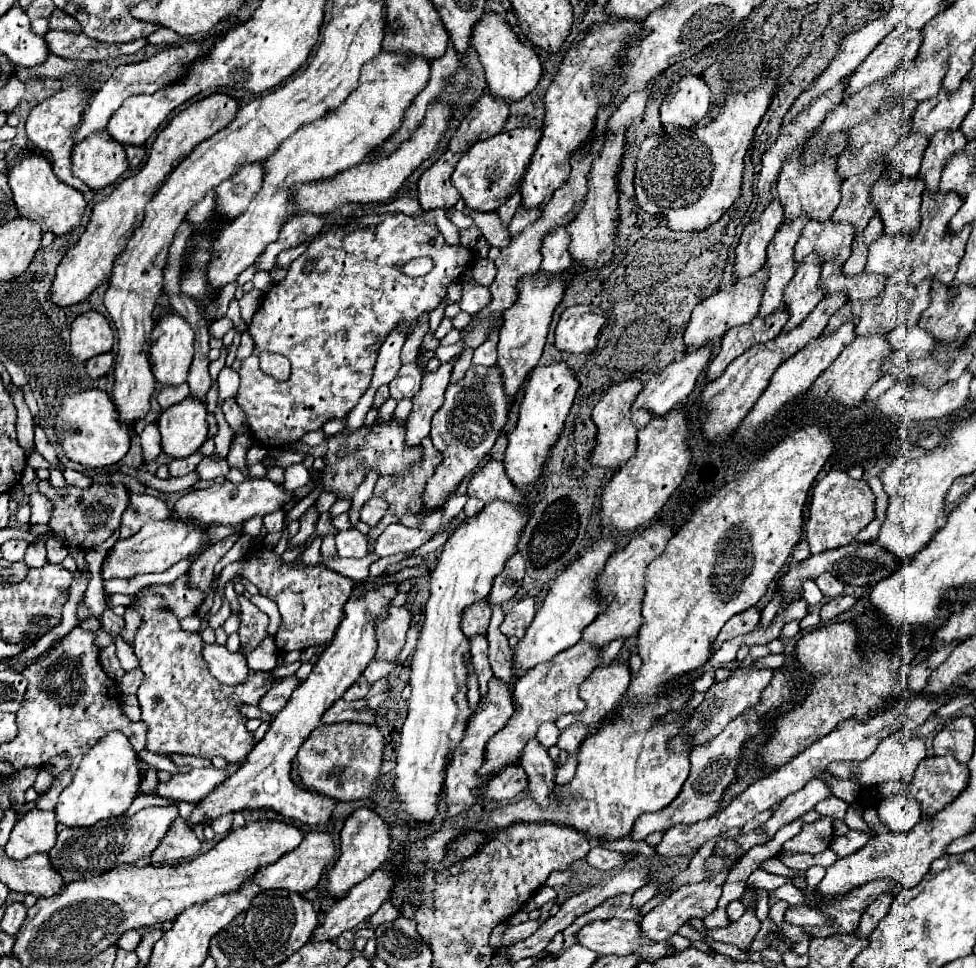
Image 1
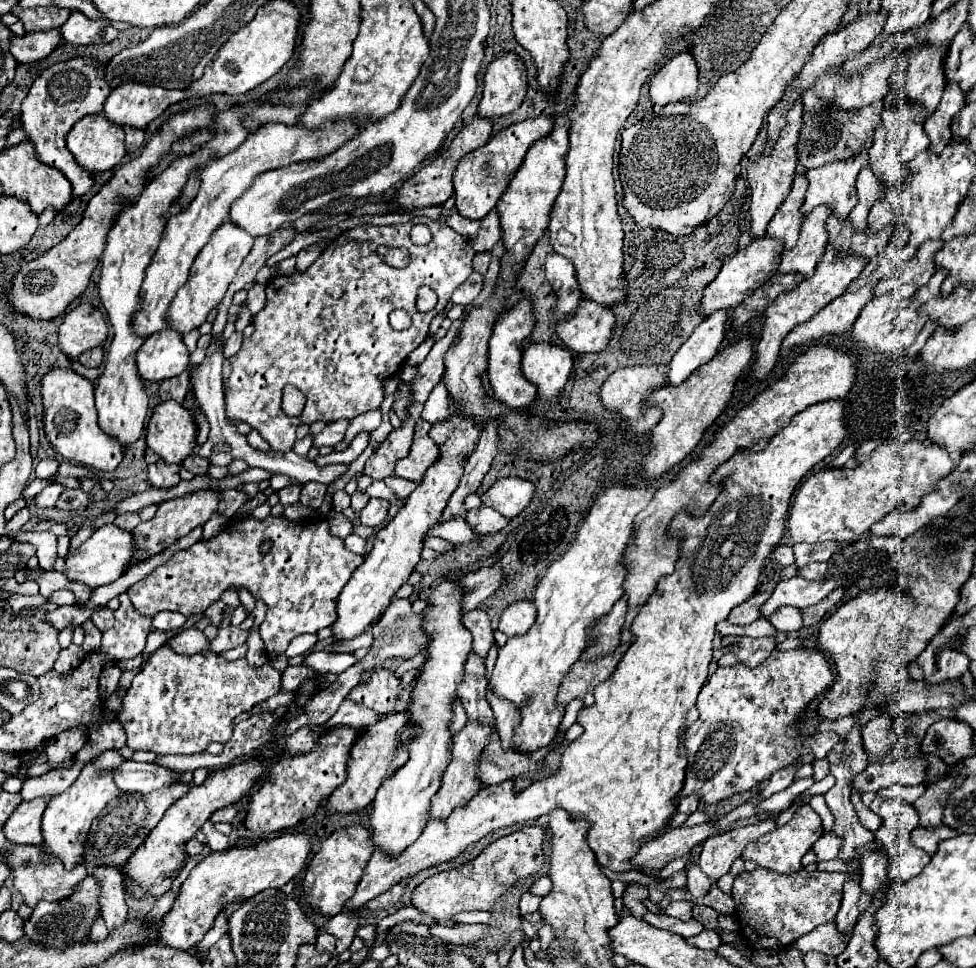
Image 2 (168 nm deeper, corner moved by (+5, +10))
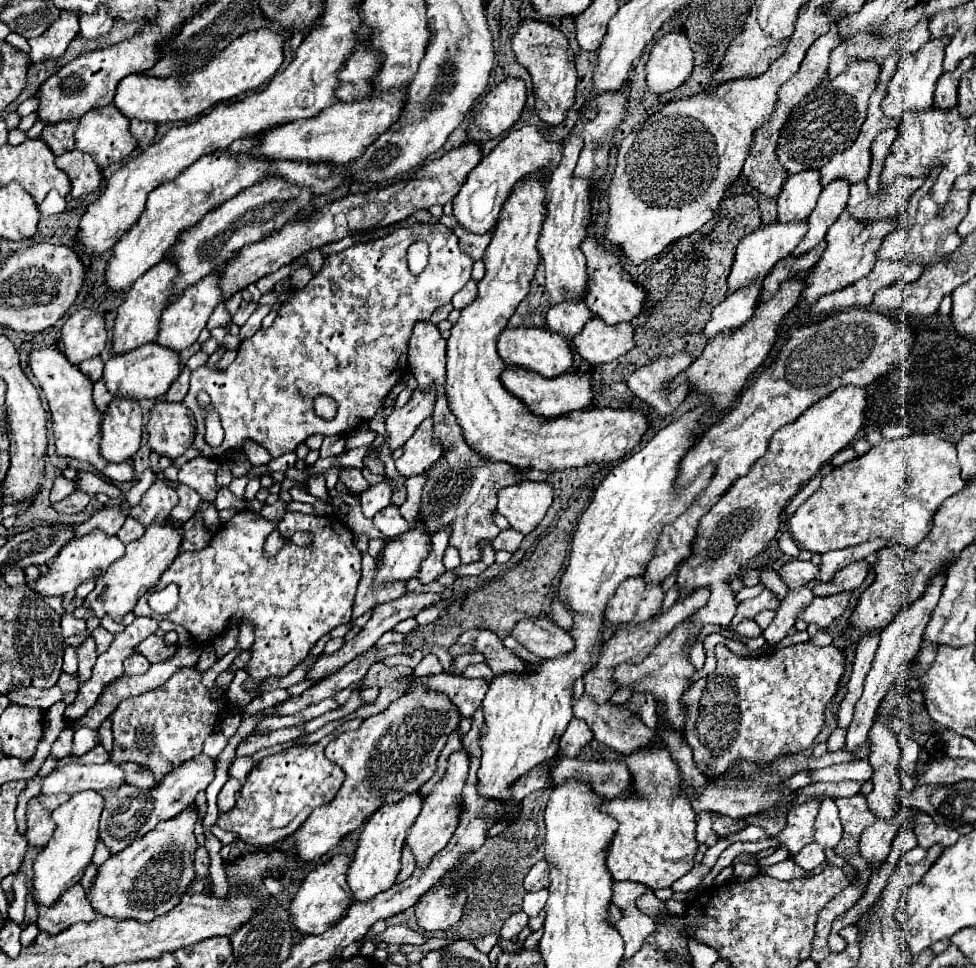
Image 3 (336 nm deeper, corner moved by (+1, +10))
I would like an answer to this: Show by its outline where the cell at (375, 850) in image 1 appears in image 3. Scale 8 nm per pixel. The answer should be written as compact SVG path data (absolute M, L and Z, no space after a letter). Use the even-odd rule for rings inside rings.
M337 855L337 857L331 857L327 863L319 865L317 869L313 869L305 877L289 909L293 915L293 923L301 933L307 933L307 935L323 933L331 929L335 923L339 923L341 917L347 913L349 905L353 903L351 893L347 893L347 879L345 879L349 863L351 863L349 855Z

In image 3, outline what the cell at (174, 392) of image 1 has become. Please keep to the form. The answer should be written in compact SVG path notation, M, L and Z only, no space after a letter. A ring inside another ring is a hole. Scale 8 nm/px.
M183 367L181 369L181 375L171 383L169 391L165 393L165 399L167 401L183 401L183 397L189 391L189 375L191 375L191 371L187 367Z

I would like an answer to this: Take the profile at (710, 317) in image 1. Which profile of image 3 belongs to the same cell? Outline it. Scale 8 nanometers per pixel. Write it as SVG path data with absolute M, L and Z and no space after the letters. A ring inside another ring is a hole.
M773 223L773 225L763 225L757 231L753 231L751 235L747 235L745 239L741 239L741 243L737 245L737 253L735 253L735 261L731 267L731 275L727 279L729 283L729 293L731 291L739 291L759 279L765 279L773 265L777 261L781 261L783 257L787 257L803 239L803 235L807 233L807 223Z

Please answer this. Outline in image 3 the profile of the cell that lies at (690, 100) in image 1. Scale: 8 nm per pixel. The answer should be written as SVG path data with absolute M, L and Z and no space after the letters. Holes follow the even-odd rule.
M683 33L665 35L651 51L645 65L647 87L655 95L665 95L683 85L693 73L693 49Z

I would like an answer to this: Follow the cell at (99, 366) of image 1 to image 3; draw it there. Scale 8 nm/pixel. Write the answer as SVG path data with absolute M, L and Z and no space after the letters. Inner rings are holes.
M91 357L87 361L83 361L79 365L79 369L91 379L91 381L99 381L101 373L103 373L103 359L101 357Z

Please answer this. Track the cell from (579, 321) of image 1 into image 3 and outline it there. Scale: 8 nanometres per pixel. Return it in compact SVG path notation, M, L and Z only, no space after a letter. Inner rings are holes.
M593 317L571 341L585 361L593 365L609 363L633 347L633 327L629 323L607 325L603 319Z

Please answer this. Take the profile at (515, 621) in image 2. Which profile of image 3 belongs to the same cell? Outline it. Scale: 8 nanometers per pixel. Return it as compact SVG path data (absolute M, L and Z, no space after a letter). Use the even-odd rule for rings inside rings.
M547 615L527 617L527 621L519 621L519 625L515 625L511 631L511 637L515 637L539 659L551 659L573 649L569 633L557 629L557 625Z

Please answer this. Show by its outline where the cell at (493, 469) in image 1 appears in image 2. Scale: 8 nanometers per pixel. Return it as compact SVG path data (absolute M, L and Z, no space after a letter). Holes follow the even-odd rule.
M505 477L499 479L493 487L489 487L481 499L491 509L499 511L503 517L517 517L533 499L535 485L521 477Z

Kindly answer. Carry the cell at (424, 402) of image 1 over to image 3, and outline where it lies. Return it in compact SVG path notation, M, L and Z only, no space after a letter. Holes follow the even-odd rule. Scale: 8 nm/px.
M383 479L377 485L371 485L371 489L367 489L367 493L361 493L359 497L361 497L363 515L371 519L377 511L381 511L383 507L391 505L391 485L389 485L389 479Z

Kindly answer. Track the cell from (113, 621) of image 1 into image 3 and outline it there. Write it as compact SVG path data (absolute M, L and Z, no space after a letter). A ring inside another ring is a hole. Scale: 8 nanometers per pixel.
M101 625L93 629L93 637L95 637L95 643L97 643L97 653L103 653L111 645L111 641L113 641L113 635L105 627L101 627Z

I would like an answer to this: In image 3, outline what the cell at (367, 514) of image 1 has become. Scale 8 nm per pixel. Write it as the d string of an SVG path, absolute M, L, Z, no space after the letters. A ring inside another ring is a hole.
M389 505L389 507L381 509L381 511L373 517L373 525L381 531L381 535L383 535L385 539L399 537L399 535L405 533L407 527L409 527L409 523L401 517L399 507L395 507L395 505Z

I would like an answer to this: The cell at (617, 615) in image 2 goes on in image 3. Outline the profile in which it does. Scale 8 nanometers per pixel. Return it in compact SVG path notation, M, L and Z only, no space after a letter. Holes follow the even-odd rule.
M643 575L631 577L619 585L617 593L607 605L607 621L613 625L627 625L649 621L661 607L663 591L659 585L651 587L643 581Z

